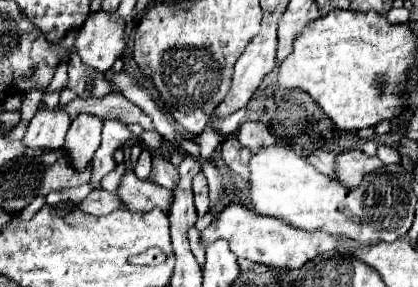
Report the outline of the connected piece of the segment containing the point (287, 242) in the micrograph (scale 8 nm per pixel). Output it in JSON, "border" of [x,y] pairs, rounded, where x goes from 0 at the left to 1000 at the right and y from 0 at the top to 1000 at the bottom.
{"border":[[[548,711],[524,746],[519,774],[510,787],[495,787],[481,808],[481,843],[486,850],[514,843],[519,829],[543,836],[548,843],[548,871],[557,871],[557,885],[567,899],[591,899],[600,913],[639,920],[639,927],[653,927],[653,934],[667,927],[667,934],[687,934],[687,941],[720,934],[734,906],[782,878],[782,871],[801,871],[811,857],[811,829],[801,829],[801,822],[792,822],[782,808],[715,801],[677,767],[658,767],[658,760],[634,760],[634,753],[620,753],[620,746],[605,746],[605,732],[586,725],[581,711]]]}

